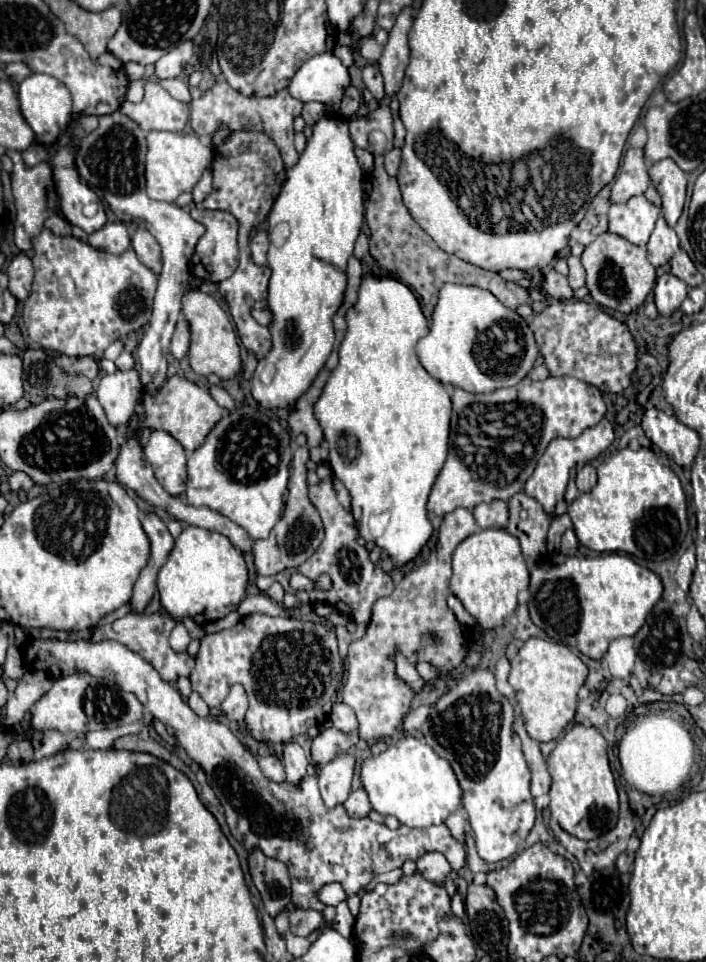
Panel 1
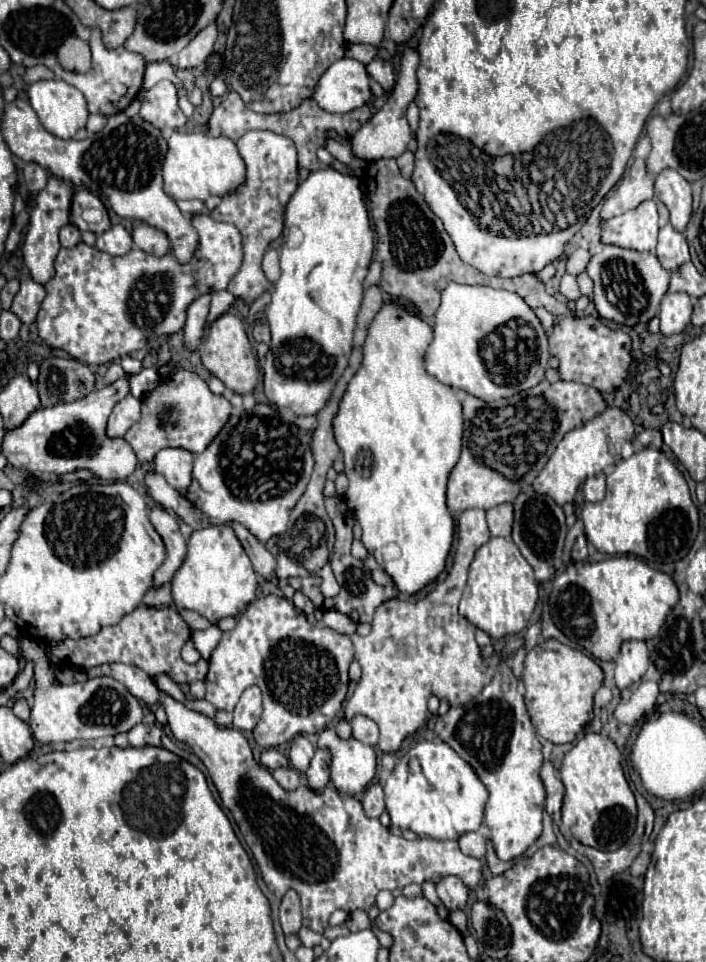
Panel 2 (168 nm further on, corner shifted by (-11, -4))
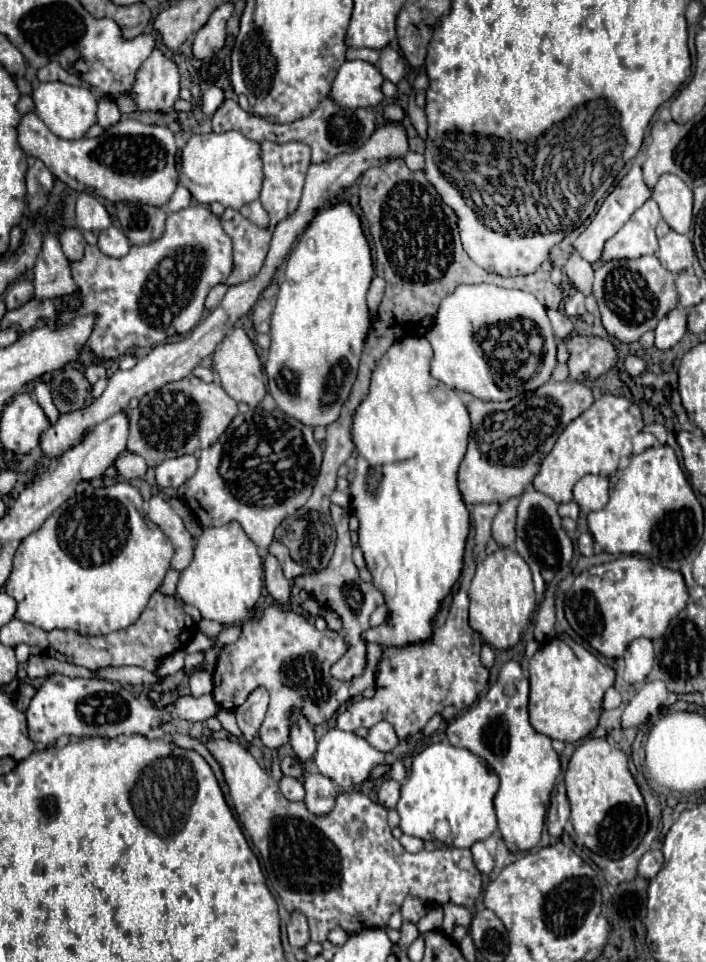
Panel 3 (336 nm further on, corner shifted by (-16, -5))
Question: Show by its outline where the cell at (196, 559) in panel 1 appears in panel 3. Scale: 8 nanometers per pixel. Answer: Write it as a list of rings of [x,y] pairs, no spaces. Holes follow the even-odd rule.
[[[232,521],[222,527],[204,529],[204,533],[196,539],[194,561],[180,573],[176,595],[184,603],[194,605],[204,619],[214,619],[222,625],[234,625],[234,623],[242,623],[246,617],[252,617],[260,593],[262,593],[262,559],[258,555],[256,545],[244,535],[242,527],[236,521]]]

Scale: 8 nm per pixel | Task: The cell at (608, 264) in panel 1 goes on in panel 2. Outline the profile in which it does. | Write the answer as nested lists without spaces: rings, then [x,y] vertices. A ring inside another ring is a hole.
[[[603,246],[603,250],[597,252],[587,264],[587,274],[595,284],[593,302],[599,316],[621,326],[635,326],[639,322],[647,324],[655,318],[669,288],[669,272],[659,264],[655,254],[619,246]]]

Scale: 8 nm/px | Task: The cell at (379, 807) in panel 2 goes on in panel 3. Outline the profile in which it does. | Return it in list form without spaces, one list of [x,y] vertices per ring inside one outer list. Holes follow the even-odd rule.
[[[386,779],[378,789],[378,803],[386,809],[392,809],[392,807],[396,807],[398,797],[400,797],[400,783]]]

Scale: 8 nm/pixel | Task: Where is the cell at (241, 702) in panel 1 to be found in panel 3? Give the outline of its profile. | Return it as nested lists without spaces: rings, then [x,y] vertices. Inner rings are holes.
[[[258,687],[254,689],[246,703],[240,705],[234,715],[236,715],[236,721],[238,721],[238,727],[240,731],[244,733],[244,737],[250,741],[252,737],[256,737],[262,721],[264,721],[264,715],[268,711],[268,691],[264,687]]]

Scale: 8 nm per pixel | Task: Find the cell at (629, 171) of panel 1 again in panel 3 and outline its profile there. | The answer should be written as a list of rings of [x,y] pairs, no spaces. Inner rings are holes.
[[[634,165],[634,167],[628,171],[628,175],[622,177],[622,181],[614,187],[614,191],[604,199],[602,207],[598,209],[596,217],[594,217],[592,223],[586,227],[586,231],[574,241],[576,253],[580,253],[580,255],[582,255],[586,261],[590,261],[590,263],[600,261],[604,243],[630,219],[630,215],[632,215],[650,195],[652,195],[652,191],[650,191],[650,187],[644,183],[644,179],[642,179],[642,167],[640,167],[640,165]]]

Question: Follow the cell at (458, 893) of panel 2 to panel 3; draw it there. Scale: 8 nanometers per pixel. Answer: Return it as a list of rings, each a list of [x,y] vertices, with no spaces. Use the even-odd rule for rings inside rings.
[[[444,903],[442,905],[444,909],[444,923],[442,923],[442,931],[450,937],[452,935],[452,929],[454,925],[462,925],[462,927],[468,927],[470,921],[472,921],[472,915],[466,907],[460,907],[460,905],[454,905],[454,903]]]

